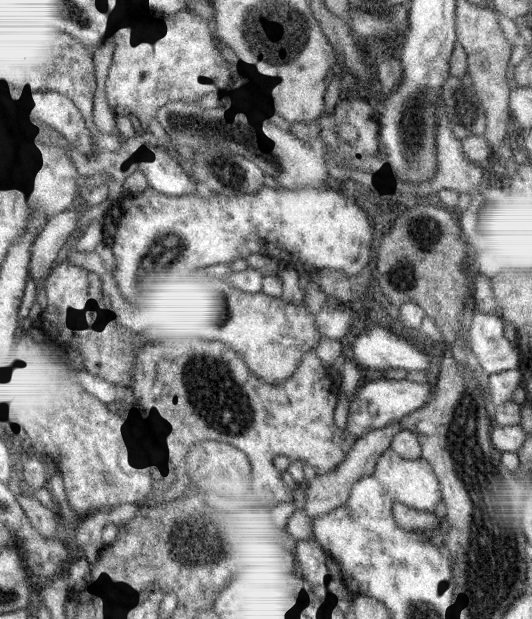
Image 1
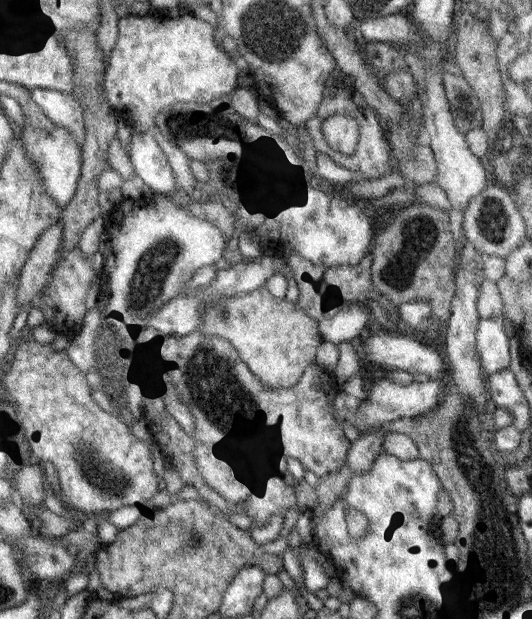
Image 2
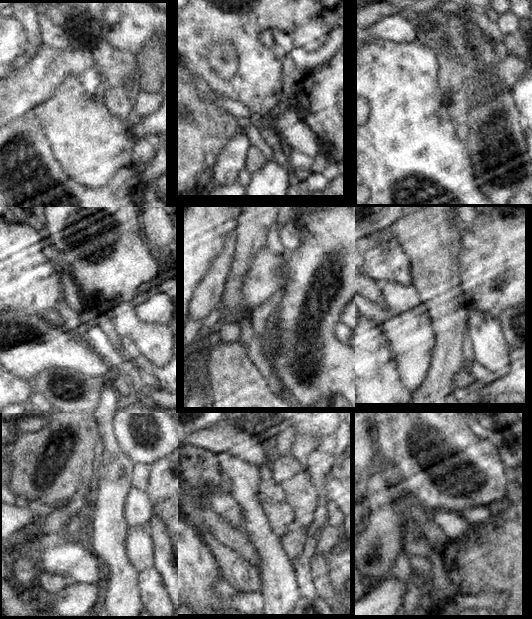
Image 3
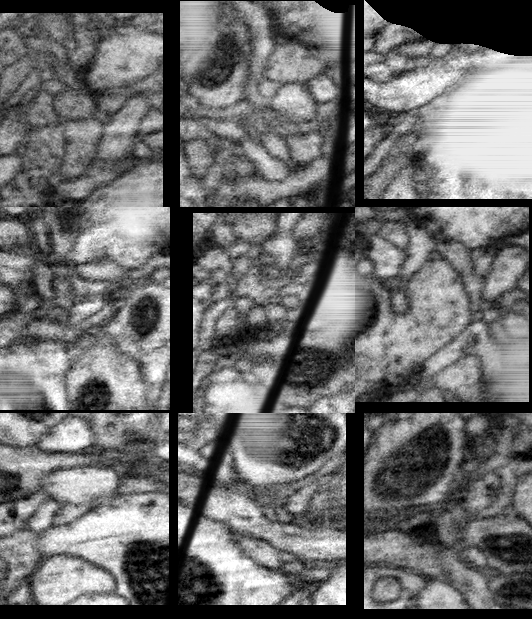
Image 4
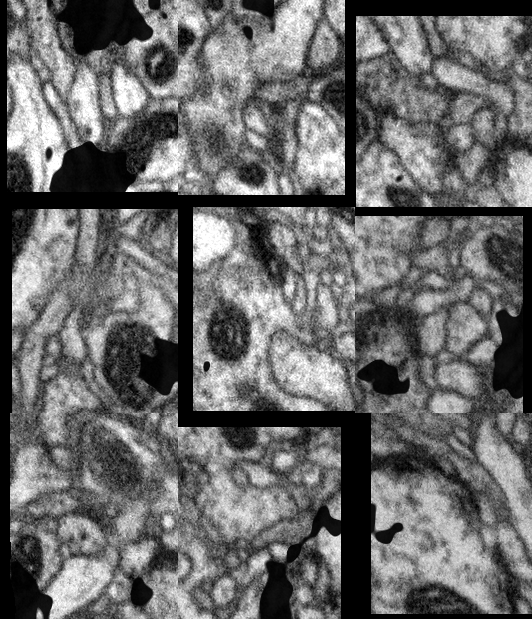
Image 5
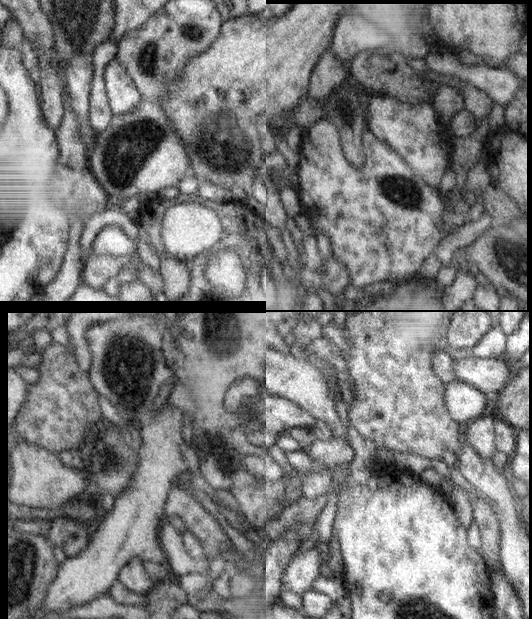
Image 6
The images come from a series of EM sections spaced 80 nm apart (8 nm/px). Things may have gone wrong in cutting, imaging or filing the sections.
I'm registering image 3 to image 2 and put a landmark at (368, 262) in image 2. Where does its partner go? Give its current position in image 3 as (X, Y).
(15, 465)

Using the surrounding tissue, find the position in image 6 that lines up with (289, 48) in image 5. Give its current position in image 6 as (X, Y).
(294, 63)

